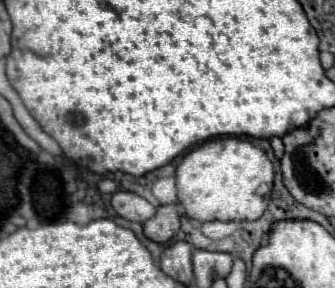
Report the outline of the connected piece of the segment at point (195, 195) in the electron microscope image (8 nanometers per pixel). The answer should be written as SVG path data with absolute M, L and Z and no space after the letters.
M221 137L207 141L193 151L189 151L177 167L177 197L185 209L185 215L195 221L255 221L267 209L273 187L273 163L267 159L265 151L253 143L237 137Z

